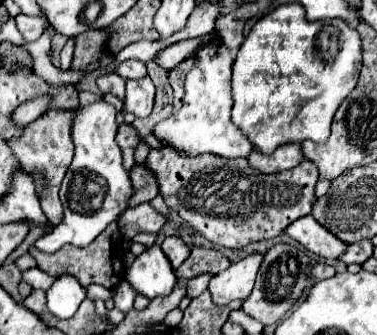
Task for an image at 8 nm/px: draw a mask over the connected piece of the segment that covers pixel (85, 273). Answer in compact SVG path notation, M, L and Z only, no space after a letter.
M112 223L108 229L104 229L88 247L80 249L80 247L74 247L74 245L64 245L62 249L58 249L56 253L44 253L36 247L30 247L28 251L36 261L38 261L38 267L52 275L52 277L58 277L62 273L72 273L78 277L78 281L88 287L92 283L98 283L102 287L116 287L120 283L120 233L118 233L118 227L116 223Z

